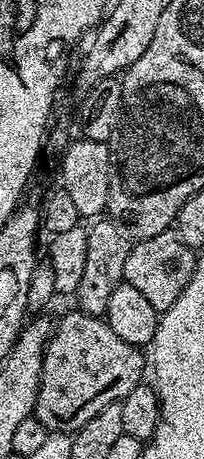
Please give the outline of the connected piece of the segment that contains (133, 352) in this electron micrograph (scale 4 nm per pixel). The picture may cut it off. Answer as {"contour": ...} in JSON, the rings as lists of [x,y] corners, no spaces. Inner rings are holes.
{"contour":[[[72,309],[60,323],[54,324],[51,332],[51,340],[47,343],[47,348],[43,354],[43,372],[41,373],[41,381],[39,382],[39,392],[37,393],[37,401],[35,402],[34,422],[39,422],[47,433],[74,433],[81,430],[92,417],[97,417],[97,413],[101,413],[101,409],[105,409],[105,405],[113,405],[125,398],[129,393],[133,393],[133,389],[138,383],[144,382],[143,376],[143,359],[145,363],[145,355],[142,350],[133,345],[129,345],[129,341],[121,341],[121,337],[117,337],[117,333],[113,333],[113,329],[109,329],[109,325],[99,317],[87,315],[84,311]]]}

